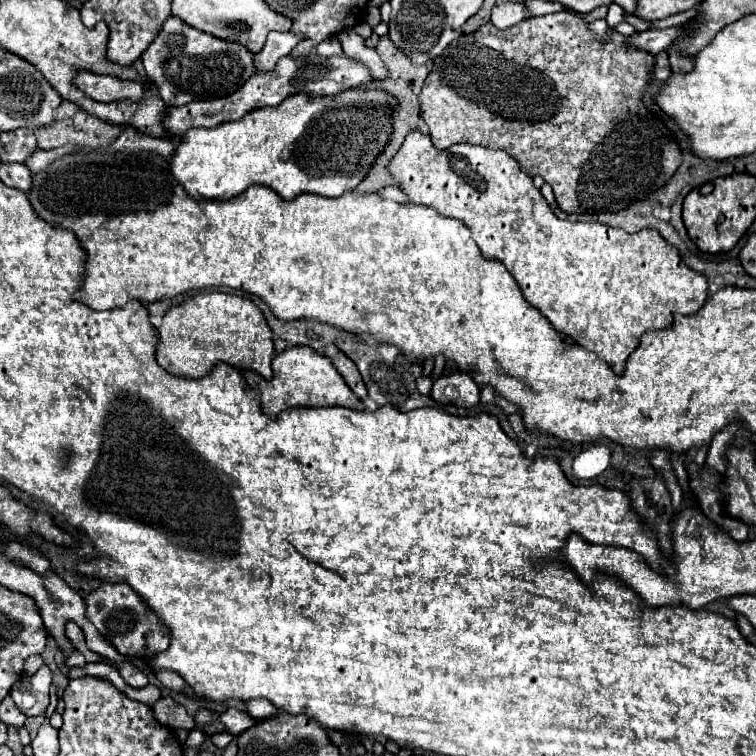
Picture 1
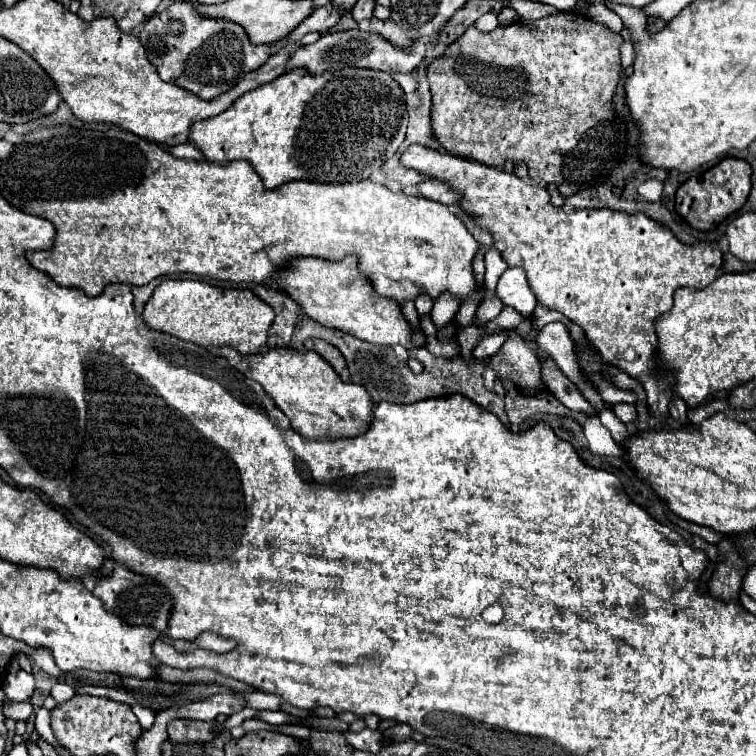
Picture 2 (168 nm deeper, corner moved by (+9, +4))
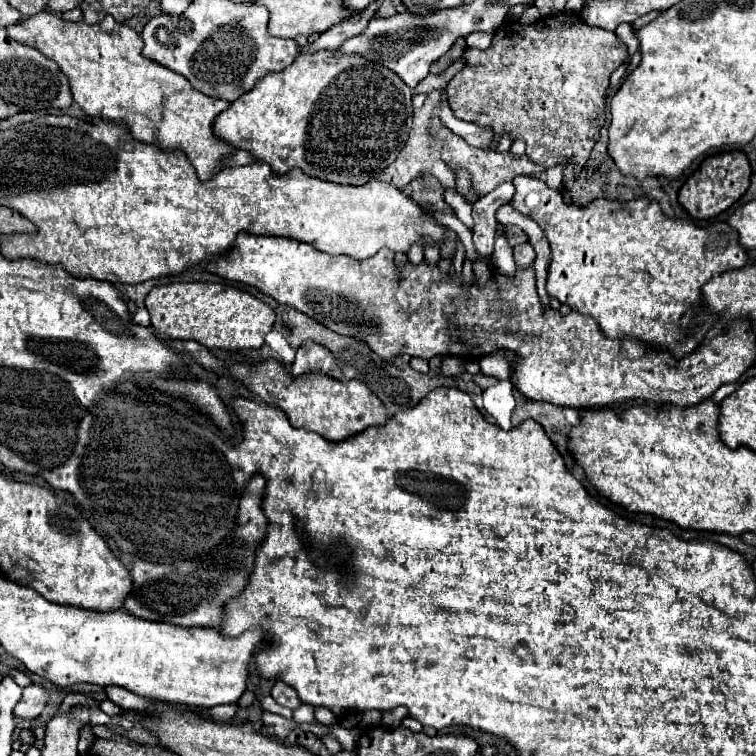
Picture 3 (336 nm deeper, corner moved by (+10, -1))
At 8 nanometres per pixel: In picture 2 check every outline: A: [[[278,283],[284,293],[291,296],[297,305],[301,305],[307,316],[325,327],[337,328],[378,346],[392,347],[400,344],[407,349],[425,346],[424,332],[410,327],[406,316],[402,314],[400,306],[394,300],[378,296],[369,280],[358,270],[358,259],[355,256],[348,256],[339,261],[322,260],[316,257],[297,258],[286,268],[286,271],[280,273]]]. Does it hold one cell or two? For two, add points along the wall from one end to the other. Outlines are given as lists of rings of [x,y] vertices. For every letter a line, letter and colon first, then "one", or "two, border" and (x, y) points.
A: one

